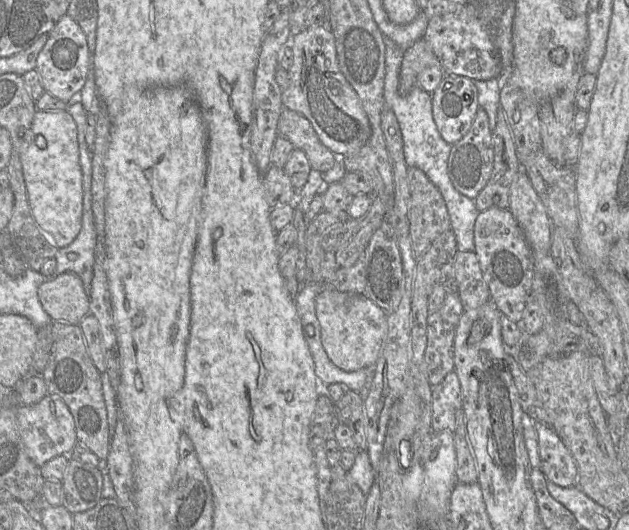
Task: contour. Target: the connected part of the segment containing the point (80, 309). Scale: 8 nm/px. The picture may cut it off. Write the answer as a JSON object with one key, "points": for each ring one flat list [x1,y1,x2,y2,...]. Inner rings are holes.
{"points":[[66,272,52,276,38,288,45,312,54,321,79,325,90,314,90,297,79,276]]}

